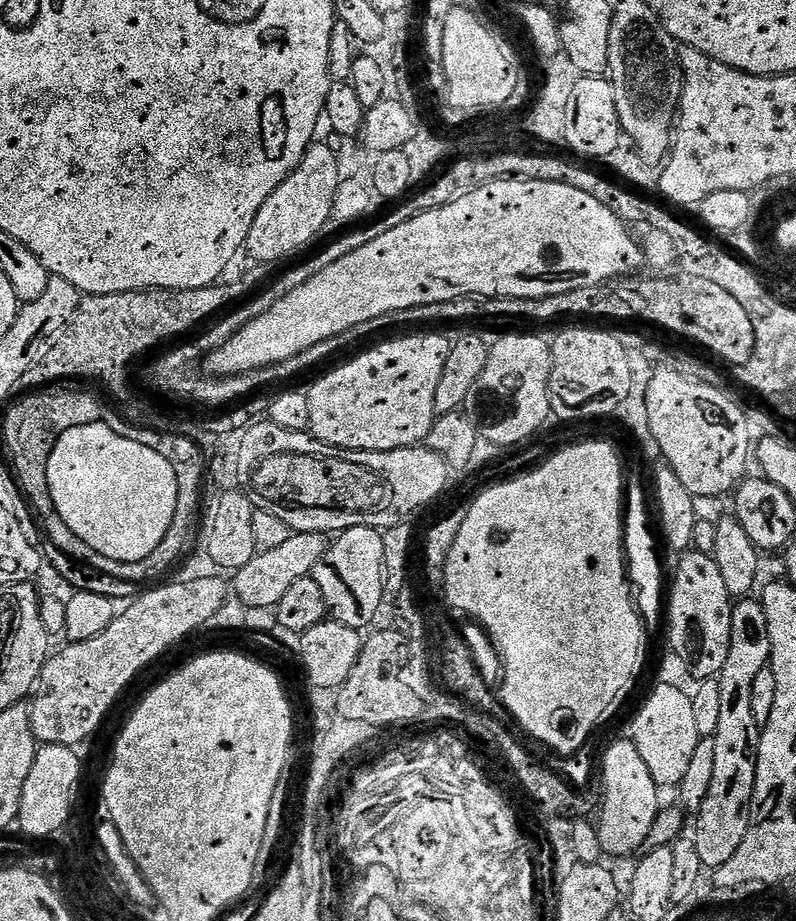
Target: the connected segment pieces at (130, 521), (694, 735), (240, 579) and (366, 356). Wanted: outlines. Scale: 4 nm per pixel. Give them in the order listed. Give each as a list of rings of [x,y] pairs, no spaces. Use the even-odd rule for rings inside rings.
[[[105,424],[74,426],[70,430],[66,430],[66,434],[62,434],[62,438],[58,438],[58,442],[54,446],[54,450],[48,459],[48,482],[49,494],[53,498],[56,513],[66,522],[66,526],[68,526],[86,546],[92,546],[98,554],[105,555],[117,562],[139,562],[142,558],[154,554],[154,550],[158,550],[158,546],[164,541],[166,534],[170,530],[170,526],[174,522],[174,514],[178,506],[178,478],[175,476],[174,467],[170,466],[166,458],[162,458],[161,454],[158,454],[157,451],[150,450],[149,447],[144,446],[140,442],[131,441],[125,434],[113,430],[113,428]]]
[[[657,683],[656,689],[648,696],[648,701],[640,708],[640,713],[632,720],[632,745],[642,754],[650,778],[654,778],[656,787],[661,790],[675,789],[686,778],[686,770],[694,759],[694,750],[702,737],[694,723],[694,706],[691,696],[682,694],[673,686]]]
[[[292,532],[282,546],[257,552],[253,560],[246,562],[246,566],[235,569],[235,599],[241,600],[246,606],[275,609],[276,604],[282,602],[286,590],[290,590],[292,583],[298,582],[298,578],[315,573],[329,543],[329,537],[319,532]]]
[[[428,332],[425,336],[404,336],[401,340],[388,340],[354,357],[349,364],[326,373],[313,388],[307,389],[310,398],[308,427],[312,435],[335,448],[349,448],[355,452],[393,452],[423,445],[437,418],[434,390],[438,390],[442,366],[446,366],[451,349],[450,340],[436,332]]]

